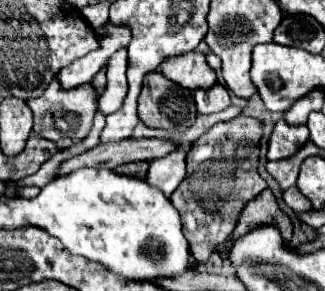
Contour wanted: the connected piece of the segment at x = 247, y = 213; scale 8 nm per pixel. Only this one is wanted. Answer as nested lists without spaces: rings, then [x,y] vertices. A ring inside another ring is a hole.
[[[267,188],[263,190],[257,198],[253,198],[245,210],[241,212],[241,218],[237,222],[237,228],[233,230],[231,238],[227,240],[227,248],[231,246],[231,242],[237,238],[237,236],[243,236],[247,234],[249,230],[253,230],[253,226],[259,226],[259,224],[275,224],[279,226],[281,230],[281,236],[285,242],[291,240],[291,234],[293,234],[293,222],[291,218],[279,208],[273,192]]]

